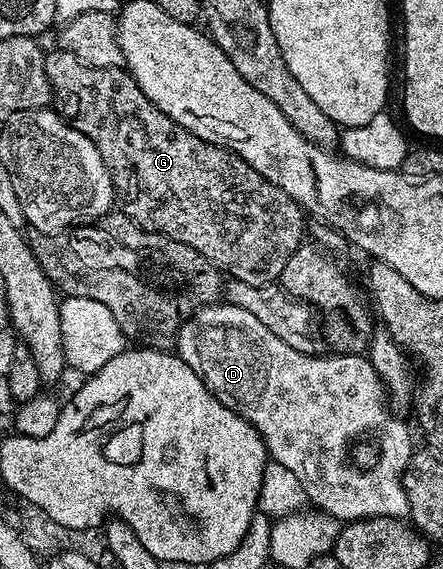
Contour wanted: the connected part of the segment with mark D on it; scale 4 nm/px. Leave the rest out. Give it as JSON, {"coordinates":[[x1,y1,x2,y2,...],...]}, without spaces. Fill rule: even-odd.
{"coordinates":[[215,304,213,306,204,306,197,310,195,314,186,321,178,330,178,340,176,343,176,353,188,364,188,368,192,368,192,372,196,372,196,376,200,376,200,380,204,380,204,384,212,391,220,400,220,404,224,404,232,412,239,414,244,420,248,420,248,424,252,424,256,428,256,432,260,432,260,436,266,442,266,453,273,461,284,464,284,468,289,468,292,472,296,472,296,476,302,482,302,487,306,489,307,499,317,509,325,514,331,514,339,520,355,520,363,518,376,517,394,517,405,519,409,515,408,496,404,492,404,484,402,483,402,473,408,468,408,460,413,456,416,449,416,443,410,439,410,430,401,422,398,417,392,413,391,407,388,405,388,395,385,386,382,385,380,376,376,372,376,368,370,363,369,357,362,354,340,354,335,353,334,358,326,358,327,356,315,356,305,354,304,352,296,352,296,348,288,348,288,344,284,344,284,340,280,340,280,336,275,334,268,328,264,328,264,324,260,324,260,320,256,320,256,316,252,316,252,312,244,312,244,308,236,308,229,304],[361,434,378,434,378,463,371,470,357,470,350,463,350,446,349,442,353,438,358,438]]}

